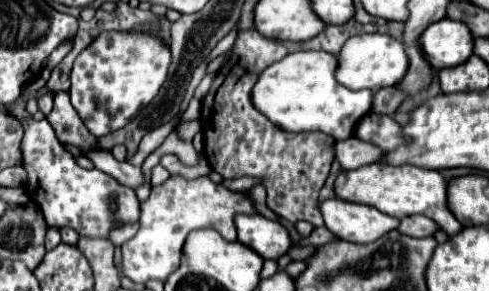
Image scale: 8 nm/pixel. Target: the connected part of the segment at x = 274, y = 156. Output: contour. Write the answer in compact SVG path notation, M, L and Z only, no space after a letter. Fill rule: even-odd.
M255 29L237 35L231 59L221 67L213 87L203 99L201 123L205 135L205 157L209 167L225 179L243 175L263 177L263 185L267 189L267 207L279 217L291 223L309 221L315 227L323 227L317 197L335 159L335 139L319 131L287 133L265 119L265 115L257 113L251 103L251 89L257 75L285 55L285 47L259 35Z

